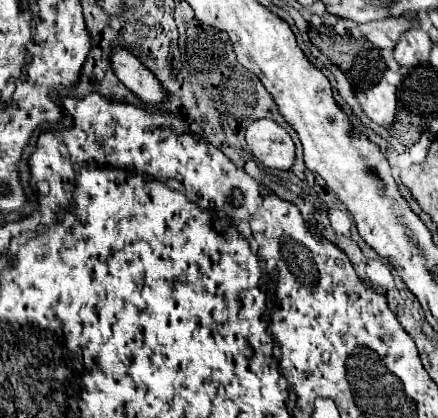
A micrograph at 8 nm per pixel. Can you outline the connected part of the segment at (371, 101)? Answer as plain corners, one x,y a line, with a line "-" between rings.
382,78
380,84
376,84
370,90
356,92
356,98
362,106
362,112
372,122
376,122
380,126
392,124
398,102
396,102
396,88
392,84
388,84
386,78

